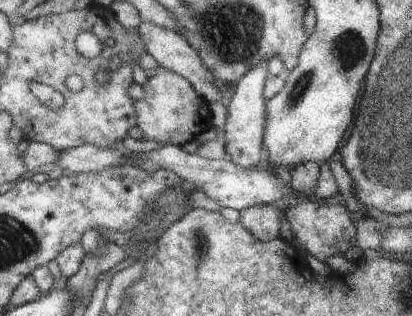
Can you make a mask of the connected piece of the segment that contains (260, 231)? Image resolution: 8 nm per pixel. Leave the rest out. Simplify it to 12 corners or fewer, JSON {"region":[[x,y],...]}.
{"region":[[253,206],[240,222],[260,242],[279,238],[281,208]]}

